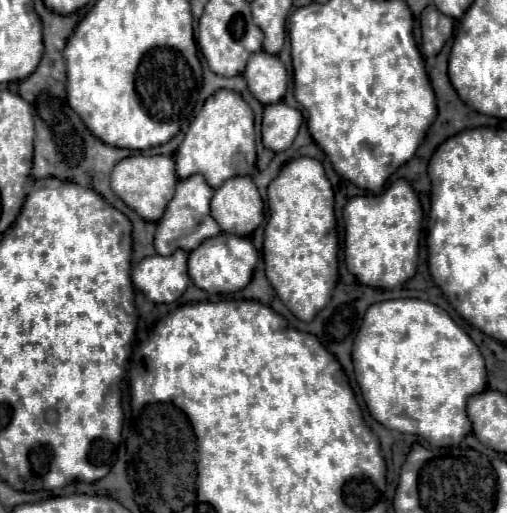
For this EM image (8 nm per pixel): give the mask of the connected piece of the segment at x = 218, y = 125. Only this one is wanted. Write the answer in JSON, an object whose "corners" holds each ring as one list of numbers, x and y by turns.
{"corners":[[217,90,209,96,201,112,189,124,189,130,173,158,179,178,203,174,213,188,221,186,221,182,229,178,235,178,237,174,251,176,255,172,255,122,253,110,241,94,233,90]]}

